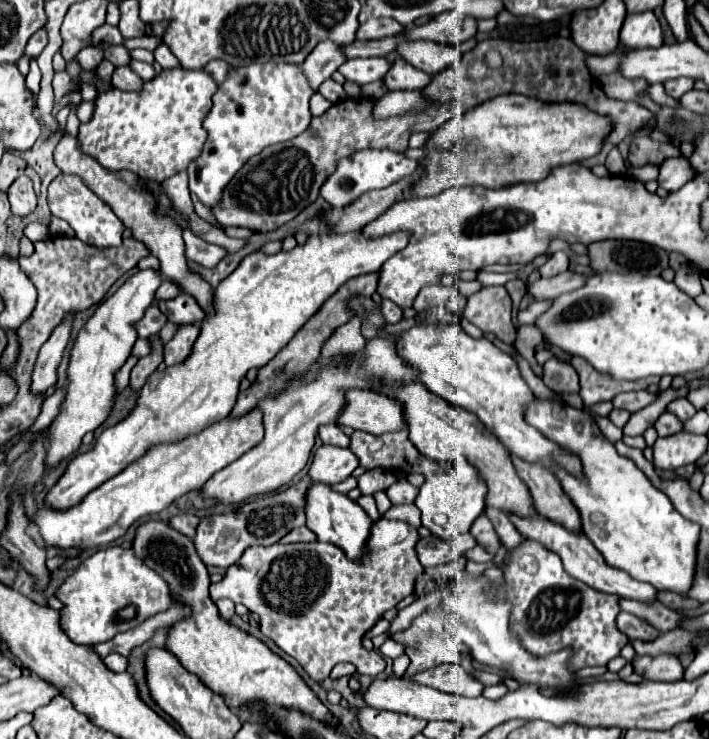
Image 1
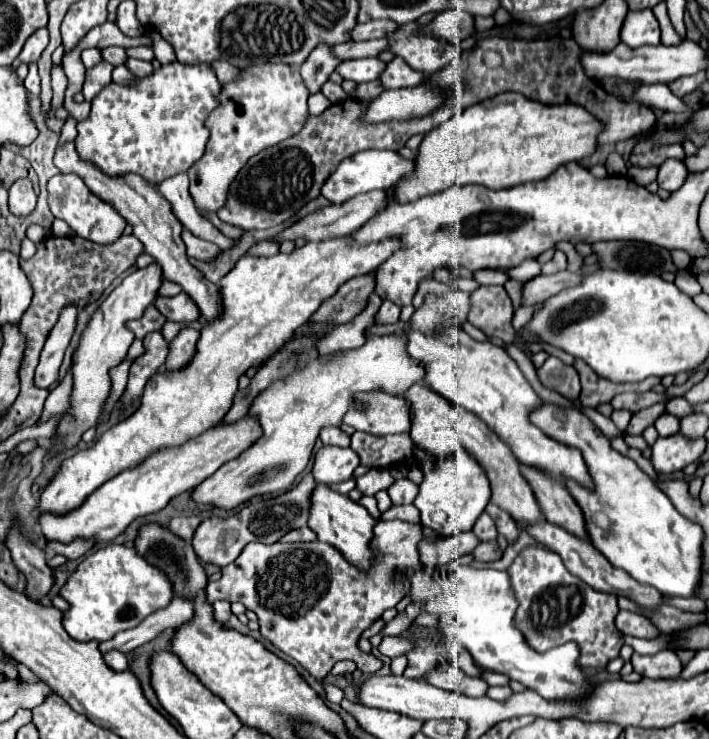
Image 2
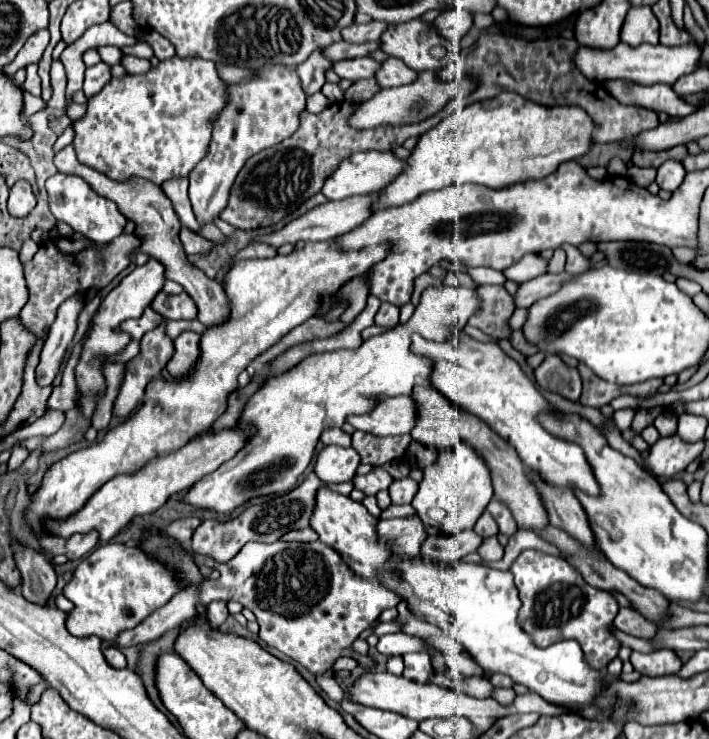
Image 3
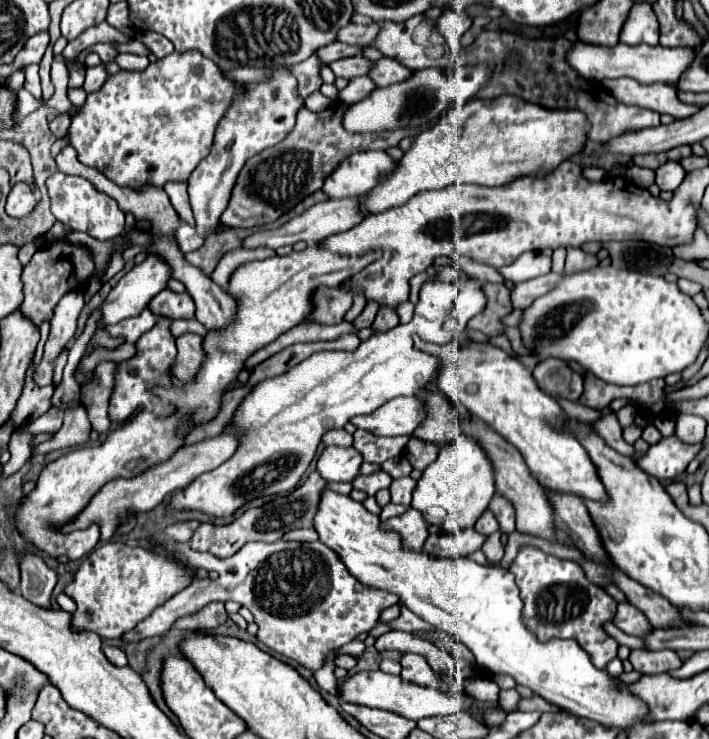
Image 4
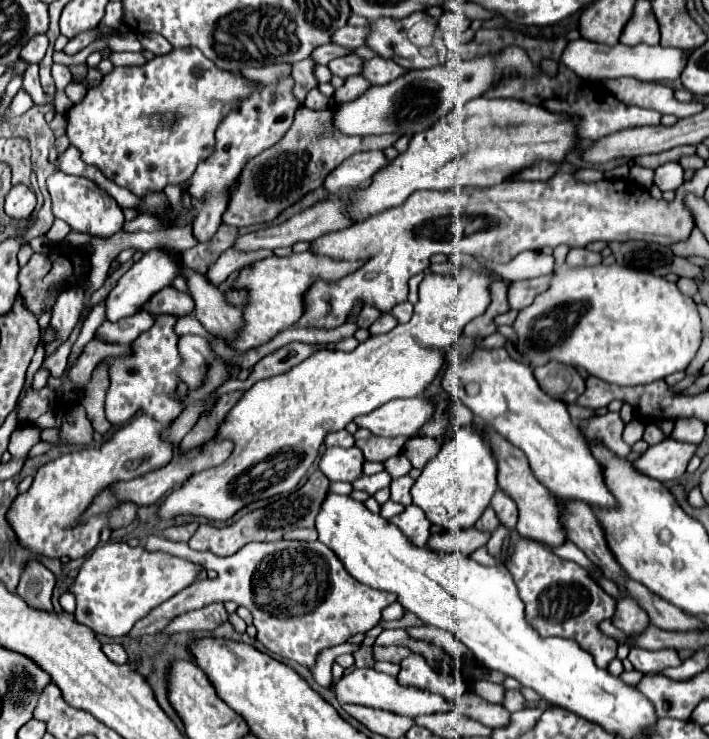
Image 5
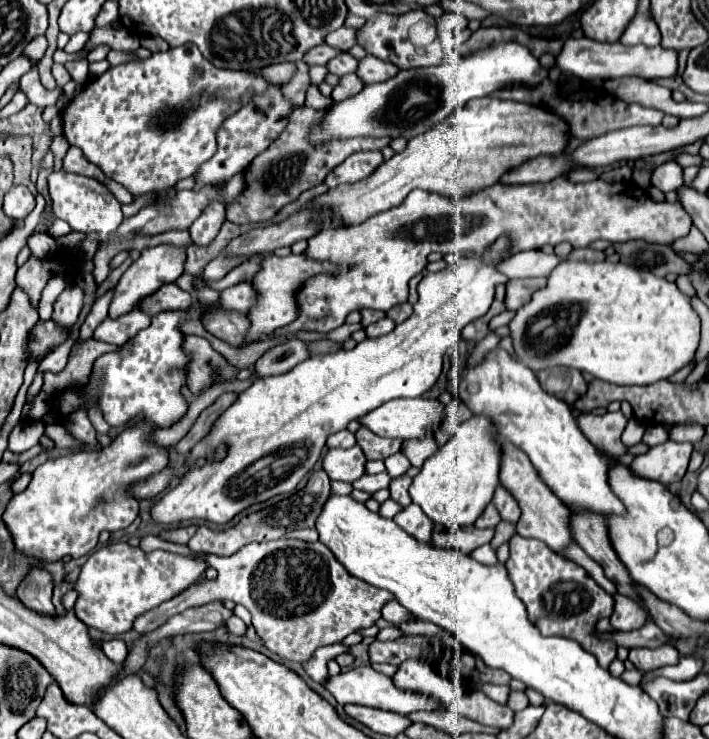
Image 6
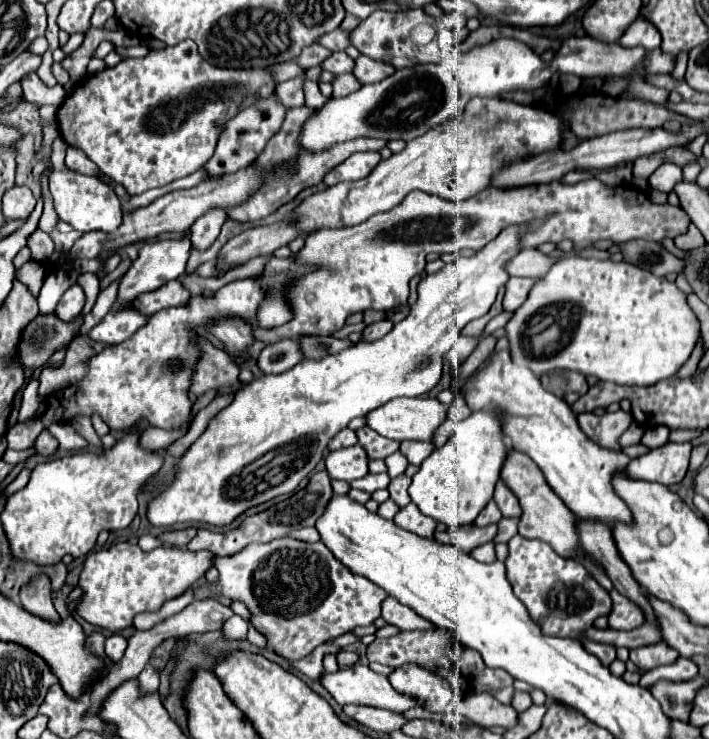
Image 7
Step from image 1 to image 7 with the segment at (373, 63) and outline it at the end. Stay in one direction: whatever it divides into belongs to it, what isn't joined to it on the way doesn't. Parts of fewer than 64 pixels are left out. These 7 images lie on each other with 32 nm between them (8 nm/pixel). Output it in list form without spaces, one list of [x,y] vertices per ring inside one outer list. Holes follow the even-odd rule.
[[[334,52],[322,64],[322,68],[328,70],[328,72],[332,72],[332,74],[344,74],[344,72],[352,72],[352,64],[354,64],[354,60],[346,52]]]

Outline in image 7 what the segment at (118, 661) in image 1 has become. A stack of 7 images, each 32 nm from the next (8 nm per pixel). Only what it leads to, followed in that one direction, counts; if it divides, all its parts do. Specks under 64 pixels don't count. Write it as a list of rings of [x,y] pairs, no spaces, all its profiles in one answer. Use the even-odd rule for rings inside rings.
[[[120,634],[106,638],[104,652],[106,652],[106,656],[108,656],[112,662],[122,660],[122,656],[124,656],[124,652],[126,652],[126,640],[124,640]]]

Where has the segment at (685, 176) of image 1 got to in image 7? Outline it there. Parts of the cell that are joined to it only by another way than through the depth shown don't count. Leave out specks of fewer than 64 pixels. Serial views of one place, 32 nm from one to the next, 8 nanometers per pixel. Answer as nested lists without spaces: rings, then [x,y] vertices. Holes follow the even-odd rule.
[[[664,162],[662,166],[658,166],[658,170],[650,176],[650,186],[662,192],[672,192],[674,184],[682,180],[682,168],[672,164],[672,162]]]

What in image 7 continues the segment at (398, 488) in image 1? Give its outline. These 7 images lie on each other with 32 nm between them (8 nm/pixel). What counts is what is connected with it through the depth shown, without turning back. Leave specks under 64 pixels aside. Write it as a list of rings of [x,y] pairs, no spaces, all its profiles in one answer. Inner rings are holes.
[[[406,474],[398,476],[398,478],[392,478],[390,484],[388,484],[388,492],[390,492],[390,498],[402,508],[406,504],[410,504],[410,496],[408,496],[408,486],[410,486],[410,478]]]

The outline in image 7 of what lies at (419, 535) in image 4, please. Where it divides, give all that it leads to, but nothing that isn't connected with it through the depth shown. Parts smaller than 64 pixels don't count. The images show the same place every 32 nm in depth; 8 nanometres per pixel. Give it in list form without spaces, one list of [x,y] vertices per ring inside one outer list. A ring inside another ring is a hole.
[[[410,502],[408,506],[404,506],[404,508],[394,516],[394,522],[396,522],[400,528],[404,528],[404,530],[408,530],[408,532],[414,532],[414,534],[418,534],[418,536],[424,536],[424,538],[432,538],[434,528],[436,528],[436,520],[424,516],[424,514],[416,508],[416,504],[412,504],[412,502]]]

